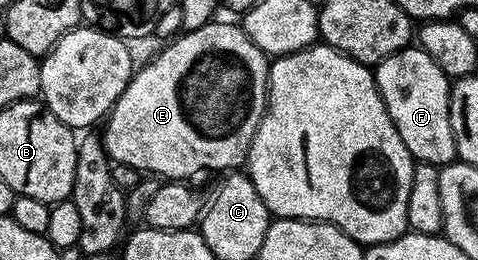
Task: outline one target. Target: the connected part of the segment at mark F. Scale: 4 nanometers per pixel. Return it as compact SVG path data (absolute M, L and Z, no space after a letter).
M408 47L399 53L386 57L374 66L375 82L379 93L383 96L385 107L389 111L389 119L397 127L397 135L401 135L401 143L411 152L416 162L425 165L442 167L456 160L455 140L449 123L449 85L443 81L410 81L407 77L444 76L441 67L429 59L424 49Z

